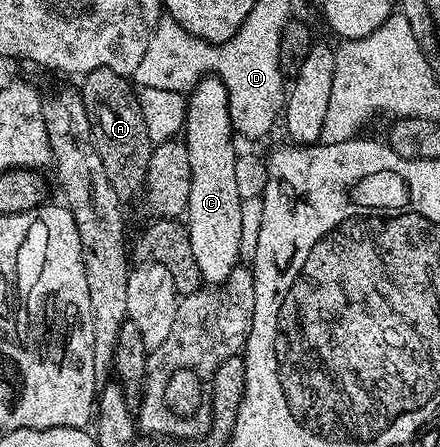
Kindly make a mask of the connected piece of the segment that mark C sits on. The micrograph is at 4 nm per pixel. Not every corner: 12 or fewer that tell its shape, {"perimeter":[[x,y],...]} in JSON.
{"perimeter":[[227,89],[186,95],[185,225],[200,279],[241,262]]}

